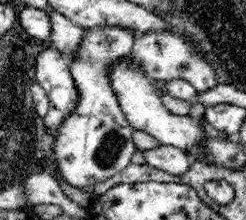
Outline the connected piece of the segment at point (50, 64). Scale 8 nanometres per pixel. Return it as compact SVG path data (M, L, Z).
M49 47L36 56L35 81L46 91L49 111L43 116L44 126L55 135L60 124L74 112L78 104L78 89L70 74L68 60L55 48Z

